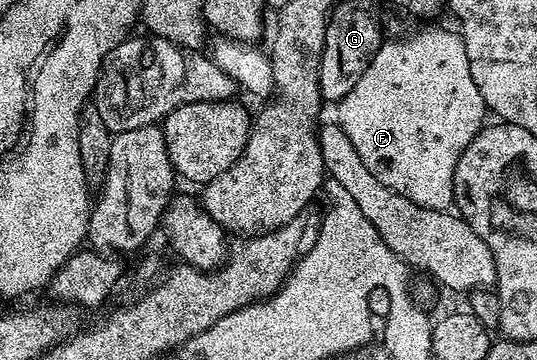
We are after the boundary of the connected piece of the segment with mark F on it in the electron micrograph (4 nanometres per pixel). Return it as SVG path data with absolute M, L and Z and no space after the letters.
M425 29L407 39L390 41L379 46L360 82L338 102L335 119L356 147L362 163L381 183L418 206L445 211L454 206L457 163L482 129L487 108L481 91L473 83L469 57L458 32Z

